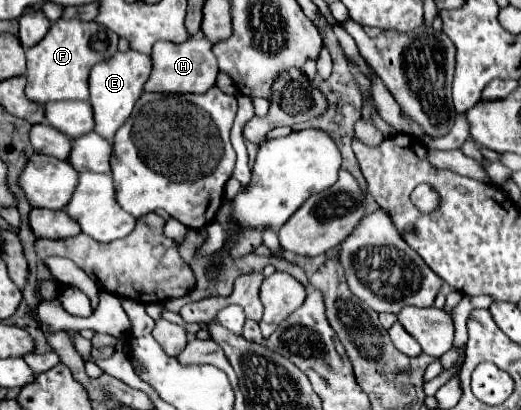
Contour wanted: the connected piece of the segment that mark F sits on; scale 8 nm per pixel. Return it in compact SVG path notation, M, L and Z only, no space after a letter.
M59 18L41 42L27 48L27 98L41 104L53 100L89 100L89 70L117 52L117 40L119 36L101 24Z

